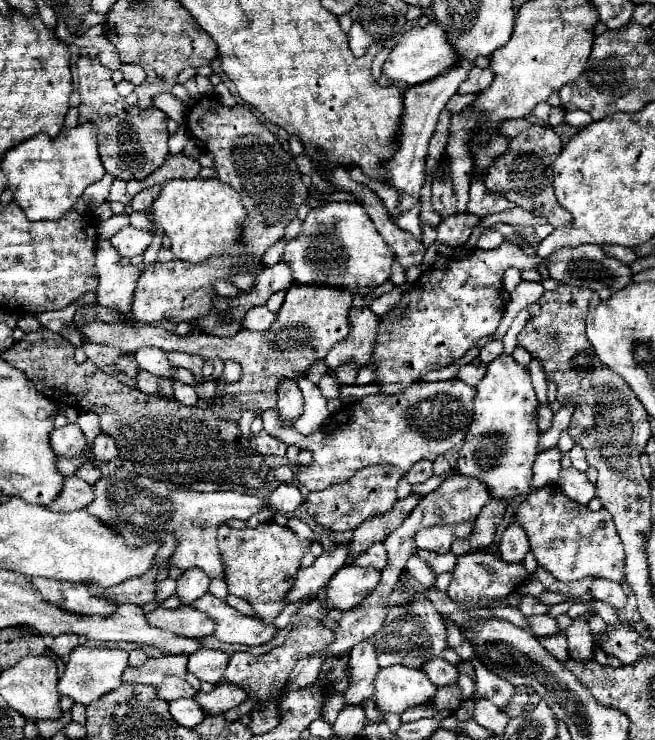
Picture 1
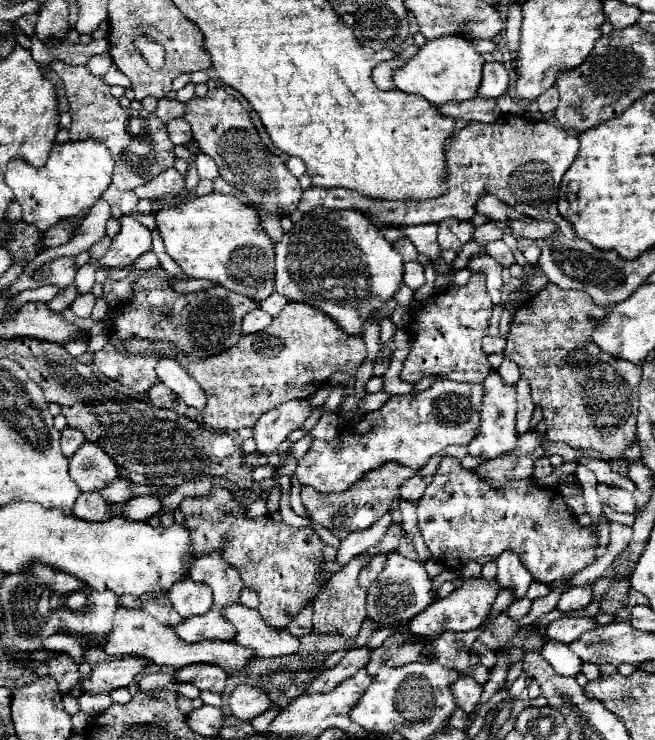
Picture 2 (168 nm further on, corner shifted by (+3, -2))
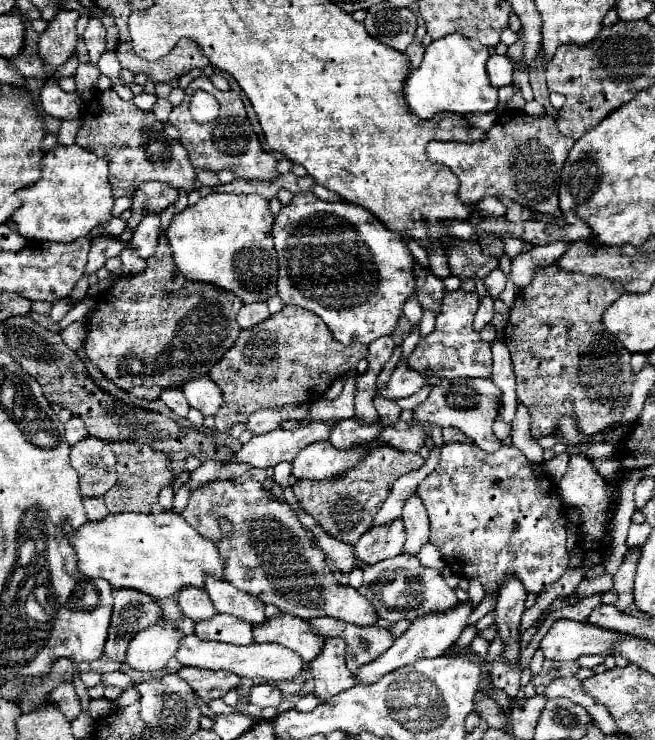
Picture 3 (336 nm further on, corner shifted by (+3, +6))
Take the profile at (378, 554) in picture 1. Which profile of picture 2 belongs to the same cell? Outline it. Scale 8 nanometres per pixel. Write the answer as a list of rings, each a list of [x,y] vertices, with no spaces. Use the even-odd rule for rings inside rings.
[[[389,552],[387,564],[379,576],[379,590],[367,592],[367,616],[375,622],[389,624],[399,620],[411,620],[431,604],[431,584],[423,568],[423,562],[409,560],[399,552]]]

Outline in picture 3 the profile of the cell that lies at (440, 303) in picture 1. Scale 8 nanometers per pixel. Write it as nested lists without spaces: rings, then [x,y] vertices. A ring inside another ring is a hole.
[[[457,290],[457,292],[449,292],[443,298],[443,308],[441,314],[437,316],[437,324],[435,324],[435,332],[421,338],[421,342],[417,344],[417,348],[413,350],[413,354],[407,358],[409,366],[425,376],[439,376],[439,378],[489,378],[491,376],[491,344],[483,342],[479,332],[473,330],[473,318],[477,314],[477,306],[479,306],[479,298],[477,294],[467,294],[465,290]]]

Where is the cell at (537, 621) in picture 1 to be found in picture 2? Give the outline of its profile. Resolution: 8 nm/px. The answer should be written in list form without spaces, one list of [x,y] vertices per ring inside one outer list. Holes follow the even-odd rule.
[[[563,616],[563,618],[557,618],[551,624],[547,624],[545,636],[555,638],[557,642],[563,642],[563,644],[571,644],[573,640],[577,640],[577,636],[581,636],[581,632],[591,630],[591,628],[595,628],[595,622],[591,618]]]

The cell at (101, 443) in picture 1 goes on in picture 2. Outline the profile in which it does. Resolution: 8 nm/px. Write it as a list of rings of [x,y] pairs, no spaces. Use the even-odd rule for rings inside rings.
[[[85,442],[69,458],[69,474],[83,492],[95,492],[117,478],[117,466],[93,442]]]

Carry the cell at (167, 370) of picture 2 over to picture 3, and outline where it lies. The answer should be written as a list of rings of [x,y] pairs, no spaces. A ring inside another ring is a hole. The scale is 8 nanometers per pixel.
[[[211,378],[189,380],[181,390],[187,396],[189,404],[197,408],[203,416],[215,416],[223,406],[223,396]]]

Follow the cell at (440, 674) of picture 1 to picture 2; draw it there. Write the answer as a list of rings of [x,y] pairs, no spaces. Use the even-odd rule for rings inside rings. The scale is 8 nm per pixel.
[[[459,678],[459,680],[453,684],[451,692],[453,692],[457,704],[459,704],[467,714],[475,710],[475,704],[477,704],[477,700],[479,700],[479,696],[481,696],[481,688],[477,688],[477,684],[473,684],[473,680],[469,680],[469,678]]]

